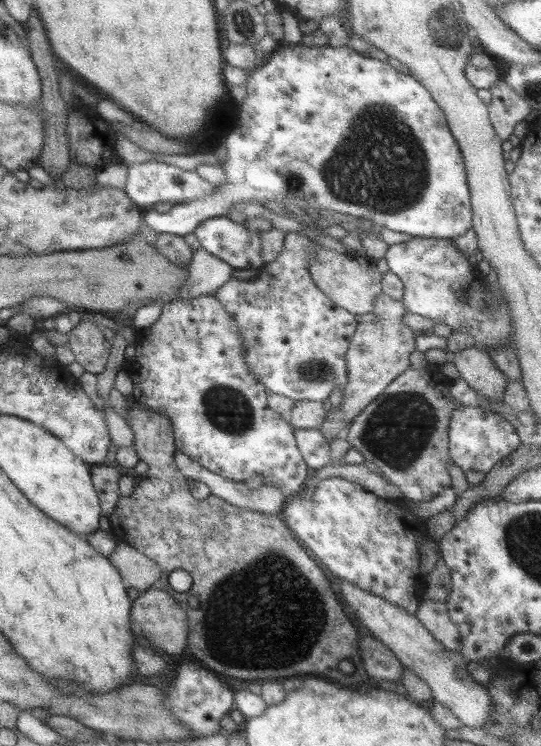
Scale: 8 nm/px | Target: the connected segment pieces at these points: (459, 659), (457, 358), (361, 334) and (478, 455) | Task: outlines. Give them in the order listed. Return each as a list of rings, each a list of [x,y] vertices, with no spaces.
[[[338,578],[339,581],[339,594],[343,596],[343,602],[345,602],[345,606],[347,608],[351,608],[353,616],[357,618],[359,622],[361,622],[361,626],[365,626],[369,632],[371,632],[371,636],[375,637],[375,639],[379,640],[385,647],[388,648],[388,650],[391,650],[391,653],[395,656],[395,658],[398,659],[398,662],[406,666],[408,670],[411,670],[413,674],[415,674],[415,677],[418,677],[428,688],[429,692],[432,694],[432,700],[436,700],[439,702],[439,704],[443,705],[443,707],[447,707],[451,713],[453,713],[453,716],[459,721],[459,724],[461,726],[466,727],[472,727],[472,728],[479,728],[485,727],[488,724],[488,719],[492,716],[492,707],[494,704],[491,702],[491,697],[489,697],[489,692],[486,690],[486,686],[479,685],[470,675],[467,669],[468,662],[466,659],[457,652],[453,652],[451,650],[446,649],[443,647],[439,642],[436,642],[435,639],[431,636],[431,633],[415,618],[413,614],[409,614],[408,612],[405,612],[403,608],[392,605],[391,602],[387,602],[384,598],[381,598],[379,596],[375,596],[375,594],[368,593],[367,590],[361,590],[359,586],[355,586],[355,584],[351,584],[351,582],[347,582],[347,580],[341,580],[341,578]]]
[[[474,346],[463,348],[451,354],[461,377],[473,390],[477,390],[487,398],[502,398],[505,388],[504,374],[495,366],[487,352],[477,350]]]
[[[379,294],[373,302],[372,312],[375,319],[366,323],[357,323],[351,340],[349,341],[348,349],[345,353],[345,363],[347,363],[347,384],[343,386],[341,395],[341,404],[338,407],[329,409],[325,414],[321,426],[317,429],[321,431],[326,442],[342,437],[343,427],[349,426],[351,422],[374,398],[385,390],[385,387],[403,370],[409,368],[409,354],[415,350],[415,332],[402,321],[403,314],[406,314],[401,302],[389,298],[385,294]]]
[[[459,405],[451,411],[451,420],[447,427],[448,452],[453,464],[459,466],[462,472],[489,472],[493,464],[509,456],[520,446],[520,441],[514,426],[503,419],[499,413],[479,406]]]

